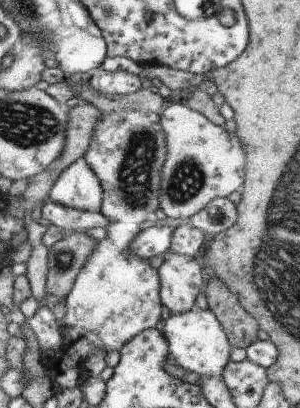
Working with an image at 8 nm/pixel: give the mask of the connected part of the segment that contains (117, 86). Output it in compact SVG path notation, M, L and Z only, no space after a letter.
M98 68L90 80L92 87L105 97L112 95L130 95L144 87L142 78L123 71L109 72Z

